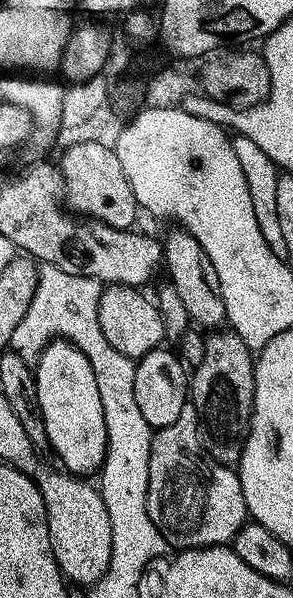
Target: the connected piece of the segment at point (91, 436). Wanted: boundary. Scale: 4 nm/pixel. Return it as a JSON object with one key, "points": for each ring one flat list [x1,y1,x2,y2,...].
{"points":[[52,339,35,360,33,372,33,393,43,418,43,431,48,445,60,459,62,470,80,477,94,476,102,468,107,452,107,430,101,392,97,390,97,377,93,365,89,365,89,357,69,341]]}

